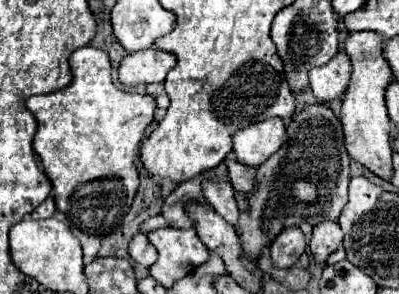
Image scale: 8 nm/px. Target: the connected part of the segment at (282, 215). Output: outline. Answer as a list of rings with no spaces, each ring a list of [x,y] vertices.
[[[321,102],[307,106],[287,128],[287,142],[257,170],[257,190],[247,196],[251,210],[241,212],[241,242],[245,254],[255,262],[263,246],[275,240],[275,236],[289,228],[299,226],[303,220],[317,226],[325,220],[337,222],[341,210],[347,204],[349,186],[349,162],[343,128],[339,118]]]

